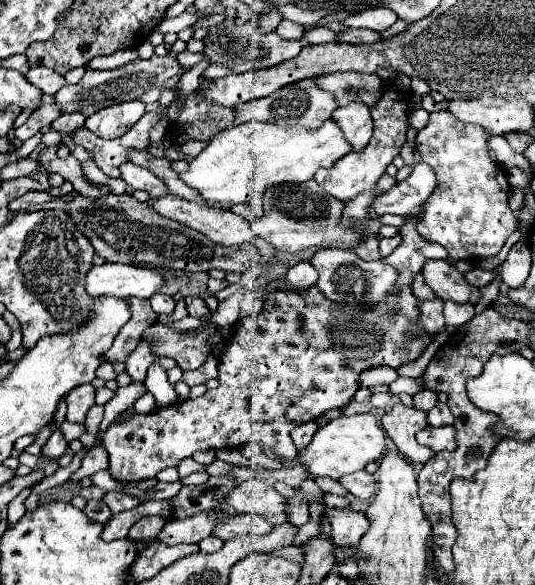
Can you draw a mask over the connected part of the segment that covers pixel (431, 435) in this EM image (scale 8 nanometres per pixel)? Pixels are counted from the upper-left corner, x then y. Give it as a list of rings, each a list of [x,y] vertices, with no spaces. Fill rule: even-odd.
[[[424,427],[416,439],[422,445],[428,445],[434,451],[454,451],[456,449],[456,431],[452,427]]]

